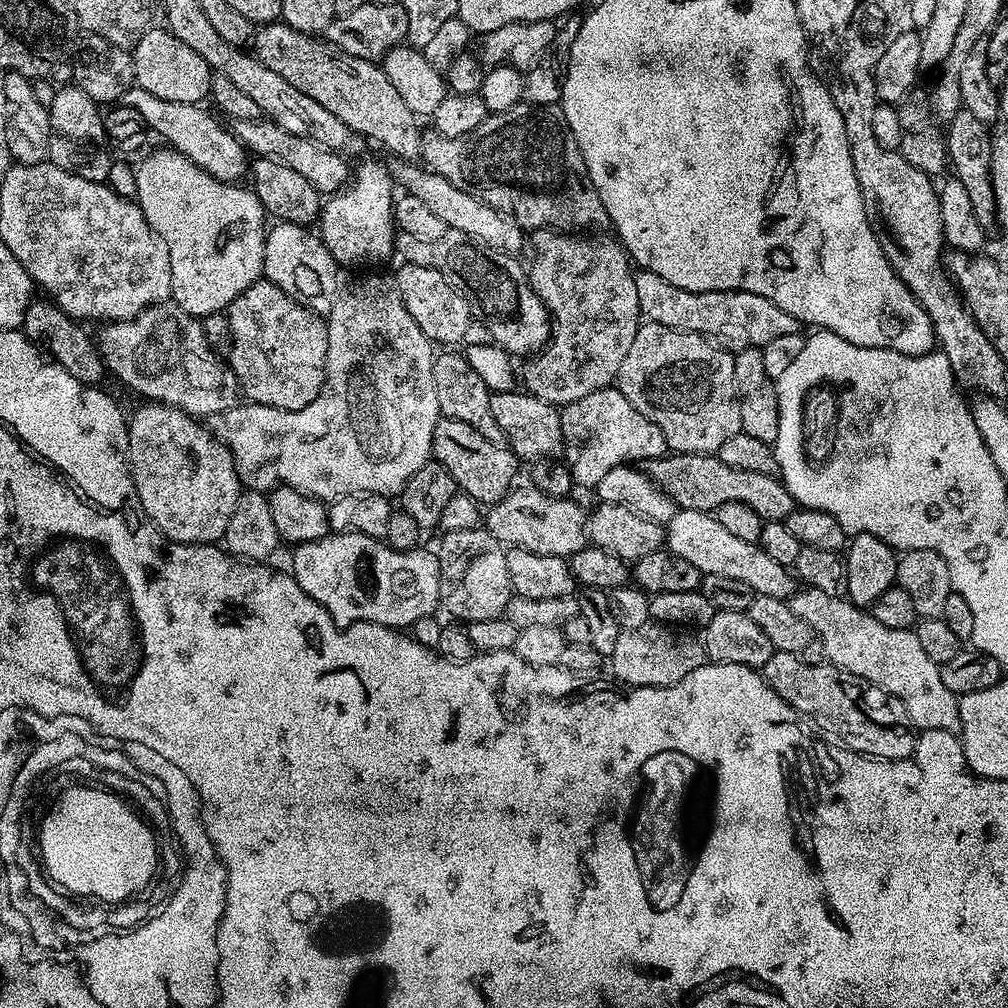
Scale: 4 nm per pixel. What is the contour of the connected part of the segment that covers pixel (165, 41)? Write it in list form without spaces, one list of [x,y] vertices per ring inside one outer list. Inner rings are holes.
[[[163,27],[160,28],[149,28],[148,33],[140,39],[134,49],[136,84],[142,90],[154,94],[154,98],[166,102],[199,105],[204,102],[200,100],[207,101],[214,79],[212,68],[198,54],[194,54],[194,50],[186,46],[186,42],[182,42],[174,33]]]

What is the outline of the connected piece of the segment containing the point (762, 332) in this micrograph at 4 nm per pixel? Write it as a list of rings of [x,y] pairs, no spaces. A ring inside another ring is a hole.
[[[643,270],[637,271],[635,277],[638,286],[638,306],[645,321],[705,336],[713,344],[733,353],[741,352],[743,348],[763,346],[776,338],[782,338],[783,335],[794,335],[802,328],[799,320],[758,294],[691,292],[678,286],[670,286],[666,278],[658,278],[658,274]]]

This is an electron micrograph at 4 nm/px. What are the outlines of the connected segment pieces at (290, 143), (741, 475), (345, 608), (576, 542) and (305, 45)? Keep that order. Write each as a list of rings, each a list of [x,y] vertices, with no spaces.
[[[257,118],[246,120],[239,125],[238,139],[245,149],[253,157],[278,162],[278,166],[290,166],[297,174],[302,174],[310,186],[314,186],[322,194],[336,194],[349,183],[350,168],[349,161],[338,152],[330,152],[326,148],[321,148],[312,140],[307,140],[305,136],[295,136],[286,130],[282,130],[273,120],[267,118]]]
[[[678,452],[665,454],[658,460],[649,460],[646,471],[650,479],[675,501],[677,509],[689,508],[699,512],[715,513],[724,503],[745,504],[764,522],[785,520],[798,506],[788,488],[775,475],[767,476],[754,470],[738,470],[726,466],[716,454]]]
[[[337,532],[324,536],[314,543],[299,544],[292,556],[290,574],[306,590],[314,602],[318,602],[330,614],[330,618],[341,630],[354,624],[381,624],[397,630],[411,629],[420,618],[433,615],[441,607],[440,602],[440,557],[435,551],[399,552],[389,548],[373,536],[357,532]]]
[[[525,486],[517,487],[491,505],[486,512],[486,527],[492,537],[508,548],[530,550],[534,554],[571,558],[586,546],[588,516],[586,508],[575,504],[575,499],[547,496],[542,490]]]
[[[273,22],[265,24],[255,33],[254,44],[256,50],[254,56],[261,60],[267,68],[274,74],[278,74],[306,96],[318,102],[318,106],[324,106],[334,118],[344,122],[350,130],[354,130],[358,135],[363,136],[365,141],[381,144],[388,152],[393,152],[393,157],[415,161],[420,154],[420,137],[422,128],[419,128],[418,117],[412,113],[403,102],[402,97],[394,90],[383,67],[377,66],[373,61],[361,60],[357,55],[349,51],[341,50],[336,46],[329,46],[327,43],[319,44],[319,39],[303,36],[300,32],[295,32],[283,22]]]

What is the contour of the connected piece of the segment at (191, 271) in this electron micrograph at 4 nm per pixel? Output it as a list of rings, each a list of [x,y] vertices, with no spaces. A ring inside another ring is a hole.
[[[153,151],[143,161],[144,169],[141,167],[138,172],[138,194],[135,201],[143,208],[146,222],[152,225],[168,247],[174,281],[172,300],[182,306],[186,314],[207,318],[230,309],[252,284],[261,279],[264,270],[266,213],[256,193],[247,187],[215,180],[181,152],[164,151],[168,152]]]

